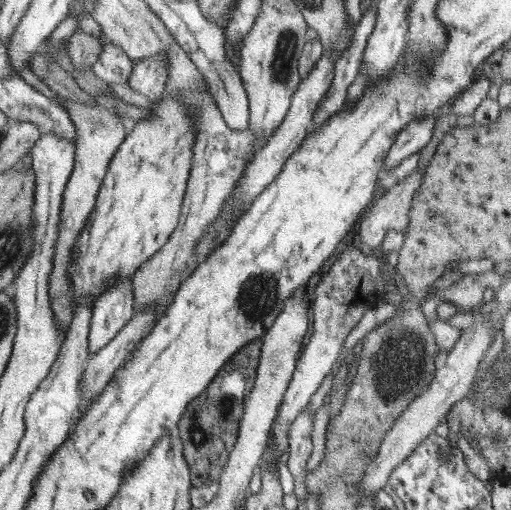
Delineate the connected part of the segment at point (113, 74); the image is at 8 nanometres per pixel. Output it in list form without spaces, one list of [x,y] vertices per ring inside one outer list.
[[[106,39],[104,49],[91,69],[94,70],[96,76],[102,78],[102,81],[105,81],[108,85],[123,84],[130,77],[134,64],[118,44]]]

